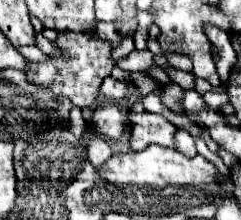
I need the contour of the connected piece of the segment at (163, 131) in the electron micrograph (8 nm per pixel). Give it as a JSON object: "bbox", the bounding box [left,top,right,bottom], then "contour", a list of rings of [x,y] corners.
{"bbox":[128,113,176,151],"contour":[[[130,113],[128,121],[132,125],[130,147],[134,151],[142,151],[154,143],[176,149],[176,127],[168,119],[152,113]]]}

